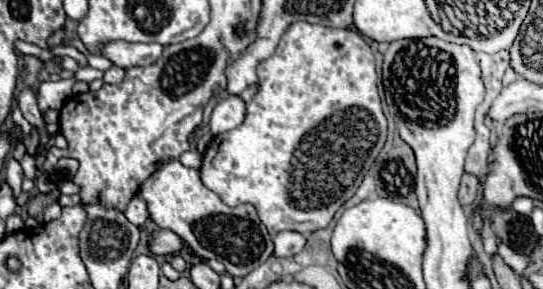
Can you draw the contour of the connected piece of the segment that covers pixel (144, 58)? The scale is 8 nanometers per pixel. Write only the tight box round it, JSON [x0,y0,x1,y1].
[103,40,165,68]

